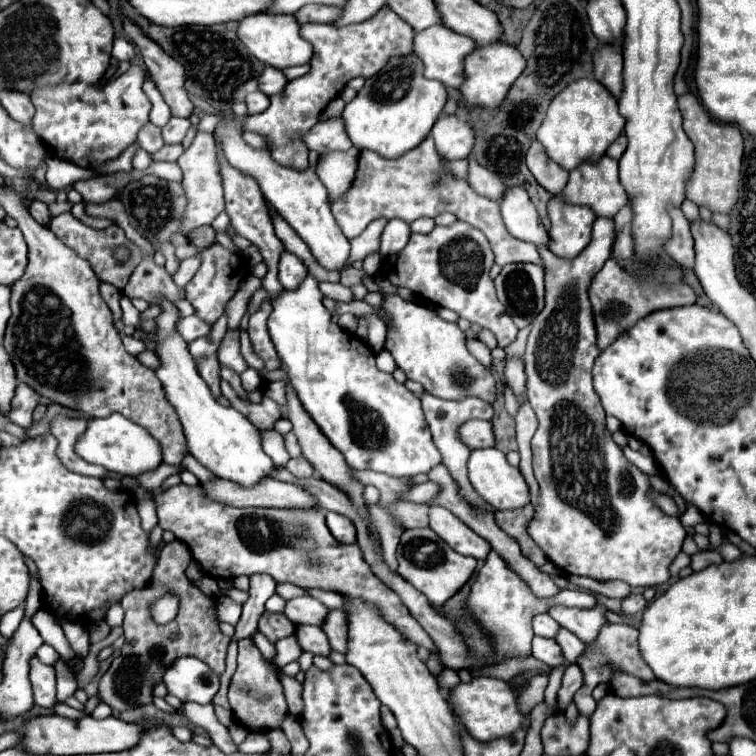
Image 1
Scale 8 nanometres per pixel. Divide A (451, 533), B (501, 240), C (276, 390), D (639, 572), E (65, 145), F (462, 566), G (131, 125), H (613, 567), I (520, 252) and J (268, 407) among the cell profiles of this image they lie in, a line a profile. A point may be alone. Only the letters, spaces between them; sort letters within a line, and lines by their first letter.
A
B I
C
D H
E G
F
J

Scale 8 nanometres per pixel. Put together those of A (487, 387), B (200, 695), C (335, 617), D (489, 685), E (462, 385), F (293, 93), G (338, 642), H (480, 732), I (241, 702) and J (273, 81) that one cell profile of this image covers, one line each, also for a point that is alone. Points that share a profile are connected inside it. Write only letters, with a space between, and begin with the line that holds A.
A E
B
C G
D H
F
I
J

